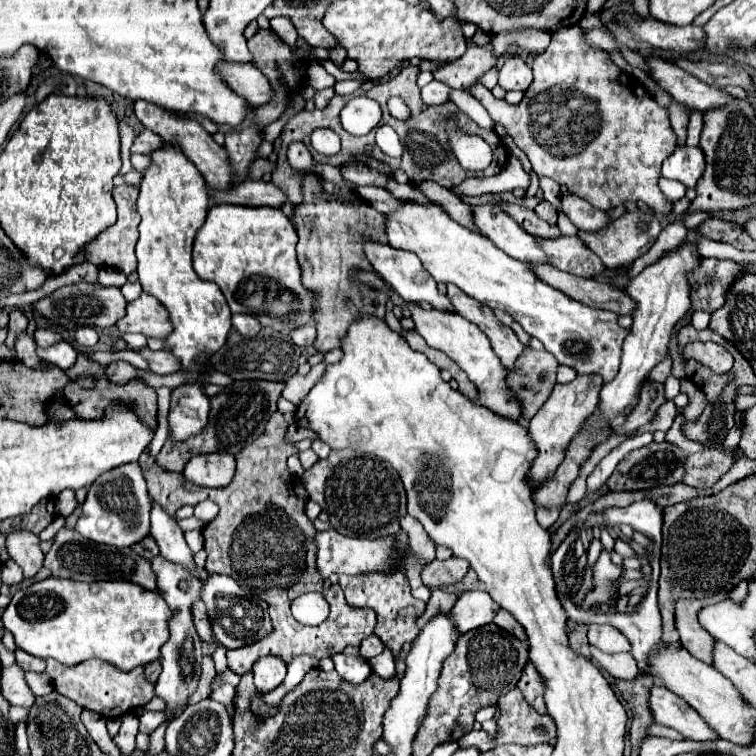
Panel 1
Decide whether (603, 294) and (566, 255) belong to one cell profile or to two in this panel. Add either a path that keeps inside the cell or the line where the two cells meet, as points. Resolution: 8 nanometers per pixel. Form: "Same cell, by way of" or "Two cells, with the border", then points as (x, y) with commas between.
Two cells, with the border (548, 263), (553, 265), (553, 267), (558, 267), (561, 271), (572, 273), (573, 275), (578, 275), (579, 277), (593, 278)

